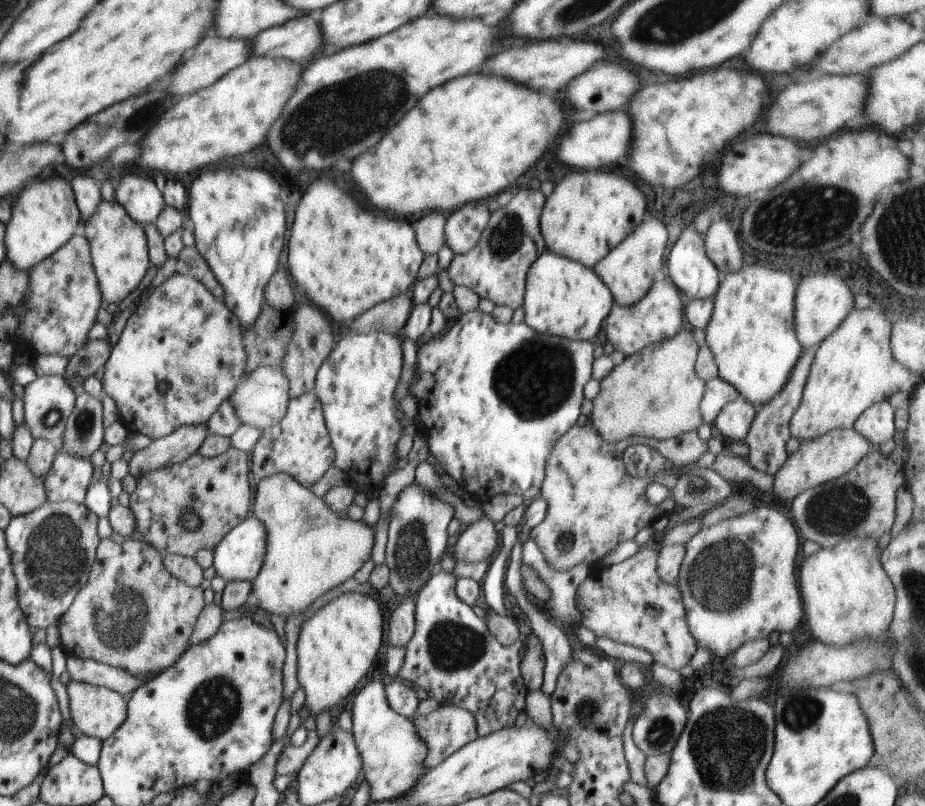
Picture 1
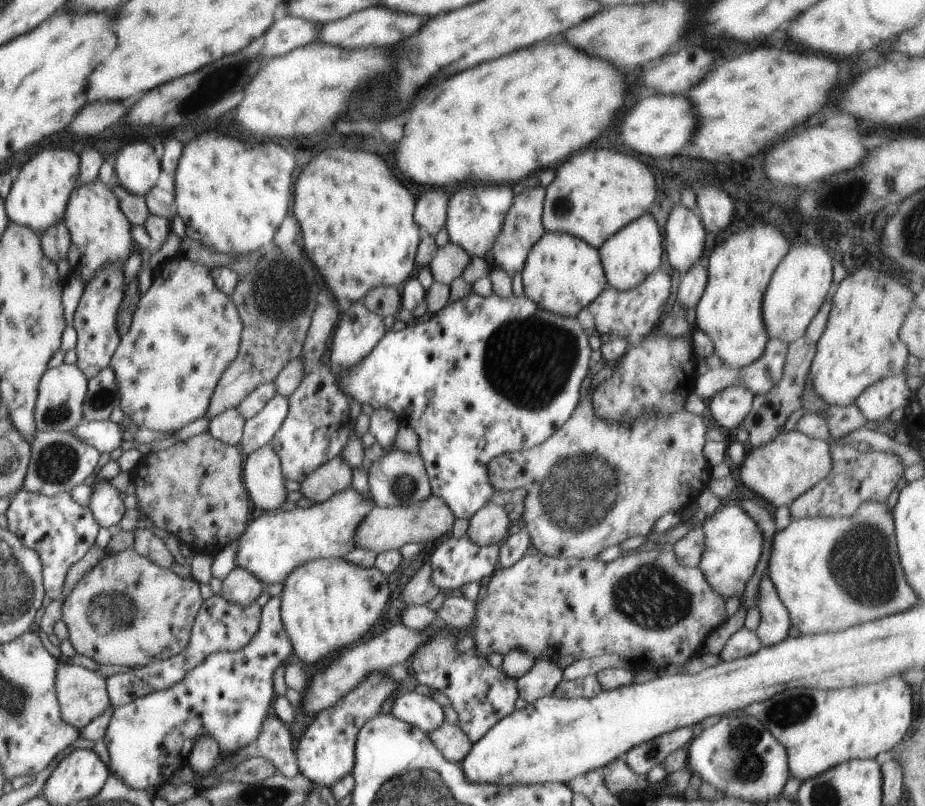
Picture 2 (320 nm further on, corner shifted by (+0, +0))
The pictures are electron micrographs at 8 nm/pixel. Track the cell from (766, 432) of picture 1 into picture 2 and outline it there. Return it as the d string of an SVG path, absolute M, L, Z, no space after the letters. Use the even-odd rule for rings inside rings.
M837 281L833 284L830 292L827 294L823 305L818 309L812 322L808 325L806 332L787 346L787 356L783 368L782 378L777 385L763 395L754 395L750 412L743 418L742 427L749 432L749 441L752 448L758 448L760 445L770 442L784 430L785 422L792 412L796 412L802 407L802 392L804 392L804 380L809 373L811 362L813 361L817 342L824 332L829 312L832 310L833 294L836 290Z

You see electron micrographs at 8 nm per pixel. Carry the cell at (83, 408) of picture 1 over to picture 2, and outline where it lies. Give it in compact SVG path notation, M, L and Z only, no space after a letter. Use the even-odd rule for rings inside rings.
M108 365L87 384L83 413L89 421L109 420L112 411L120 404L120 389L114 369Z

